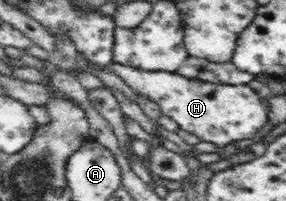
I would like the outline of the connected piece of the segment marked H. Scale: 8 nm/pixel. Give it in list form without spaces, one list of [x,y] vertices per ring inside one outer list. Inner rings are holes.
[[[112,63],[111,68],[138,96],[145,96],[158,104],[162,114],[175,120],[179,129],[195,134],[203,142],[212,142],[219,148],[237,140],[254,139],[257,130],[261,130],[269,119],[266,102],[247,84],[231,86],[208,83],[175,72],[146,71],[119,63]]]

